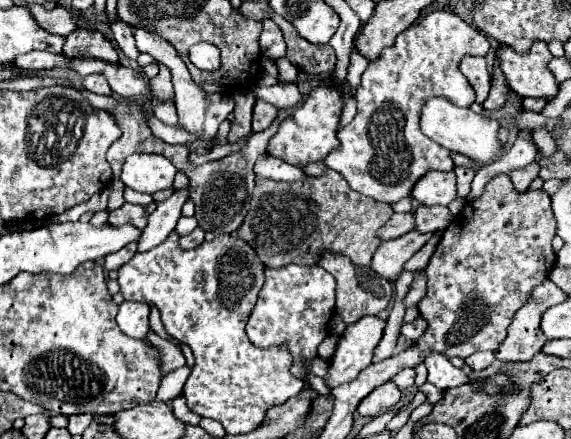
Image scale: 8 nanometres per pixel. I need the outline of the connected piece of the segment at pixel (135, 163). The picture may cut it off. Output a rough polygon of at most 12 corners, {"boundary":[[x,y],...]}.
{"boundary":[[132,154],[120,180],[154,194],[172,186],[172,162],[160,154]]}

